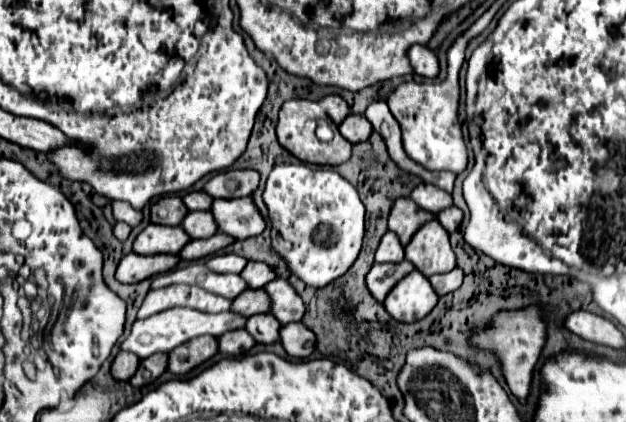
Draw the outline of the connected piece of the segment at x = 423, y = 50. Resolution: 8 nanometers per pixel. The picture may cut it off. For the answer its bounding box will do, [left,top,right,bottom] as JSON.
[408,44,440,78]

